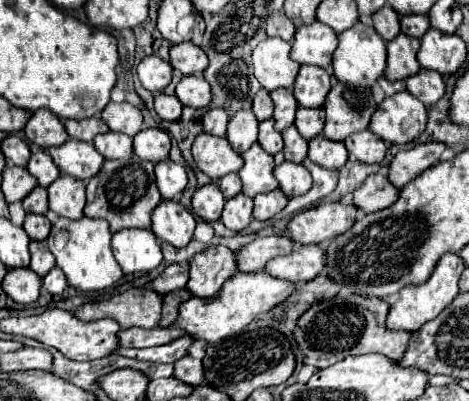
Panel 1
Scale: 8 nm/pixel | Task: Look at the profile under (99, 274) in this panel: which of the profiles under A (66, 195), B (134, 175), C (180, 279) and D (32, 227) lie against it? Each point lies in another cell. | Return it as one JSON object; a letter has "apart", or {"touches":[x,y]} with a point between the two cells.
{"A":{"touches":[70,218]},"B":{"touches":[102,219]},"C":"apart","D":{"touches":[49,233]}}

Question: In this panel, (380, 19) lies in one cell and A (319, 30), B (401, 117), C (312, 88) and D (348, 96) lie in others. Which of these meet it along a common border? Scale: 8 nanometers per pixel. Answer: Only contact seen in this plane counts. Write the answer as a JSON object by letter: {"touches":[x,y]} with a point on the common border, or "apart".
{"A":"apart","B":"apart","C":"apart","D":"apart"}

